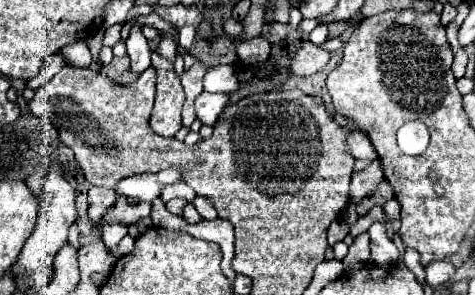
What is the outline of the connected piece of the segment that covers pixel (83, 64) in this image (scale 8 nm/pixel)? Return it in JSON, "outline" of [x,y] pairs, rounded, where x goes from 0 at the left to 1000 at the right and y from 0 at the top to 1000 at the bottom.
{"outline":[[[164,136],[164,142],[152,142],[147,156],[139,156],[131,169],[135,197],[152,217],[152,224],[164,224],[164,231],[185,231],[185,217],[194,210],[194,190],[189,190],[189,169],[181,156],[181,142]]]}

